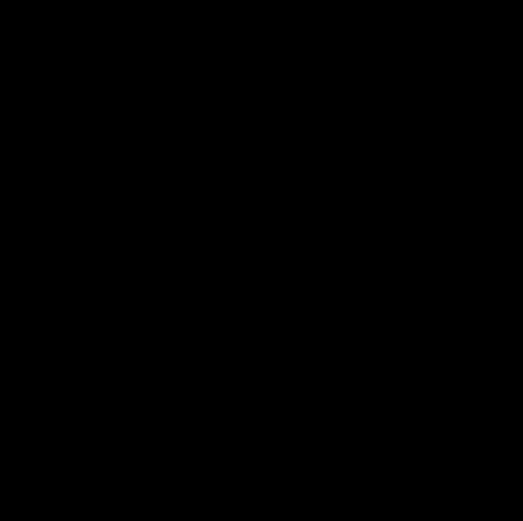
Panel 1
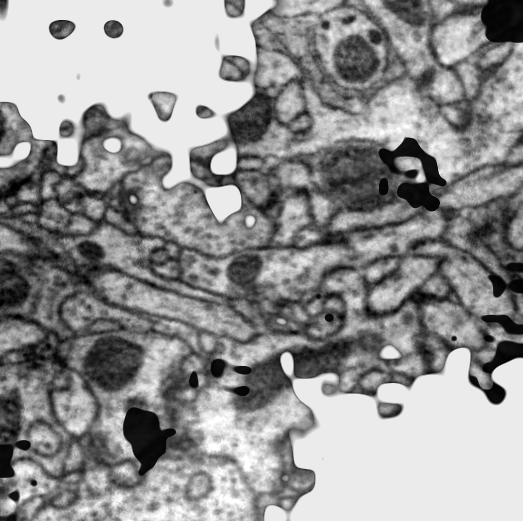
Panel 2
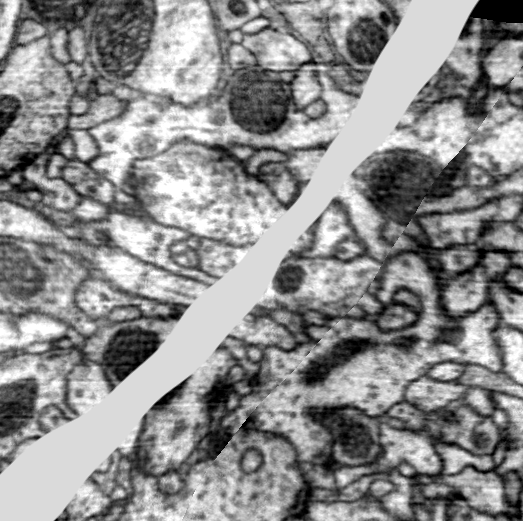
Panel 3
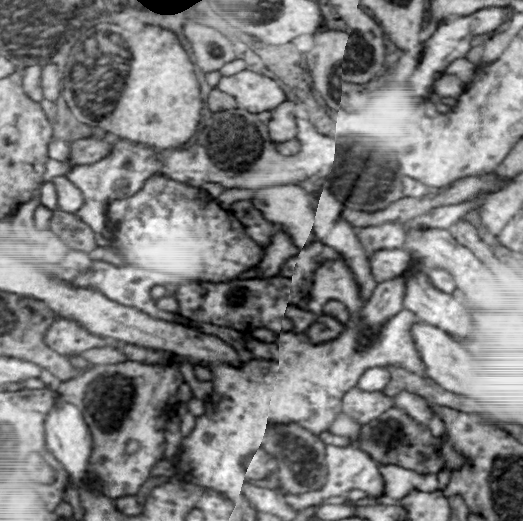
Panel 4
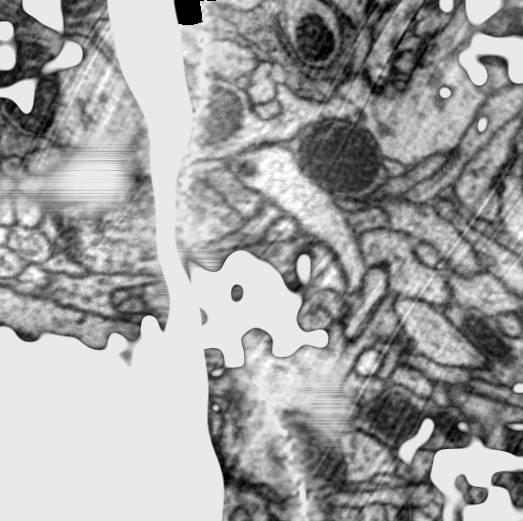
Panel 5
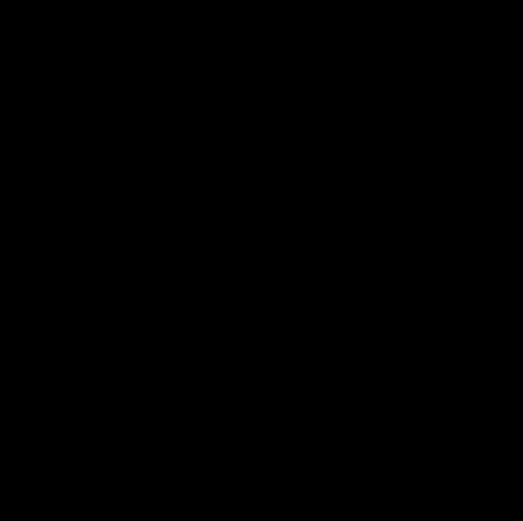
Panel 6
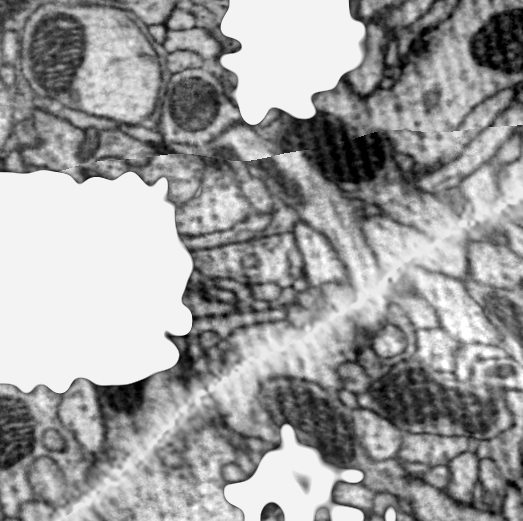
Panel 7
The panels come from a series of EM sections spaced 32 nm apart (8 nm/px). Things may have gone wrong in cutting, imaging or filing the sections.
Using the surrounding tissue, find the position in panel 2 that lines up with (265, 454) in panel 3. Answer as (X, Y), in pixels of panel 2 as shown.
(212, 480)

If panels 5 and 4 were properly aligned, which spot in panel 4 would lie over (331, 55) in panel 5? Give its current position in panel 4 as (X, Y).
(370, 70)

